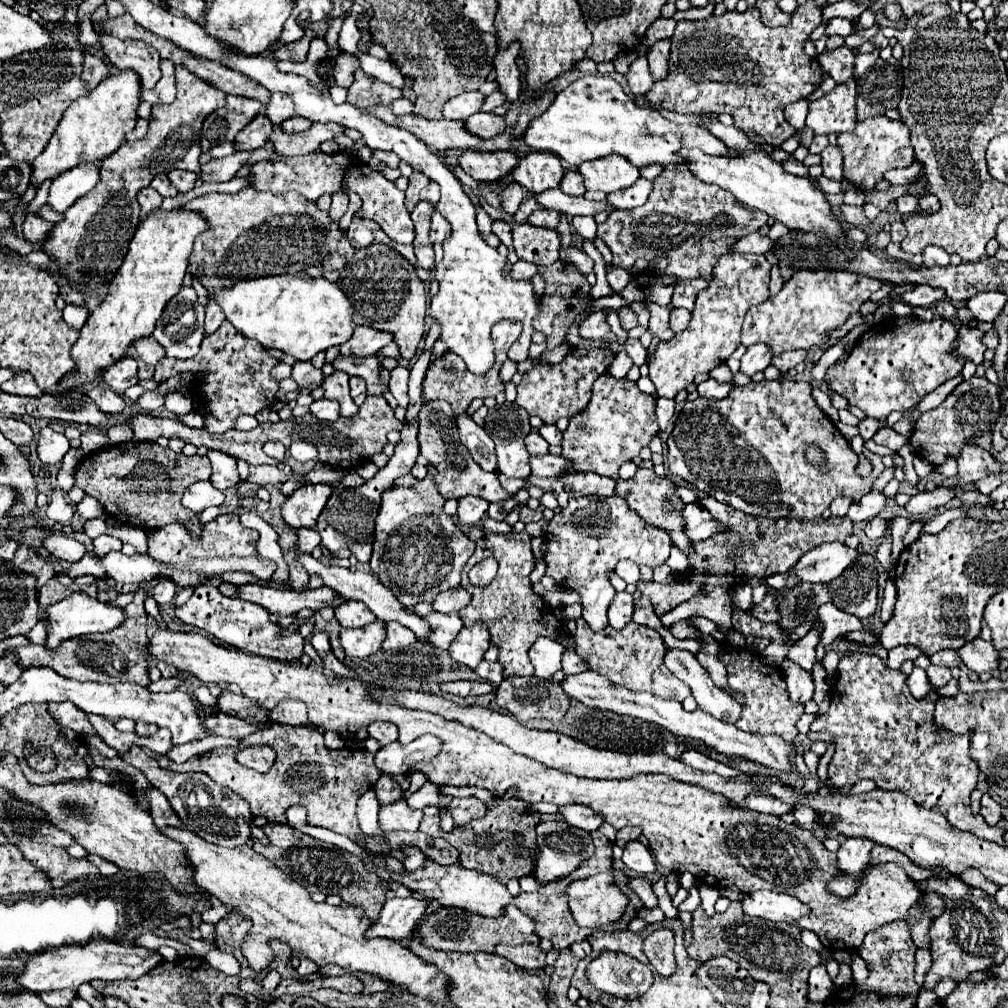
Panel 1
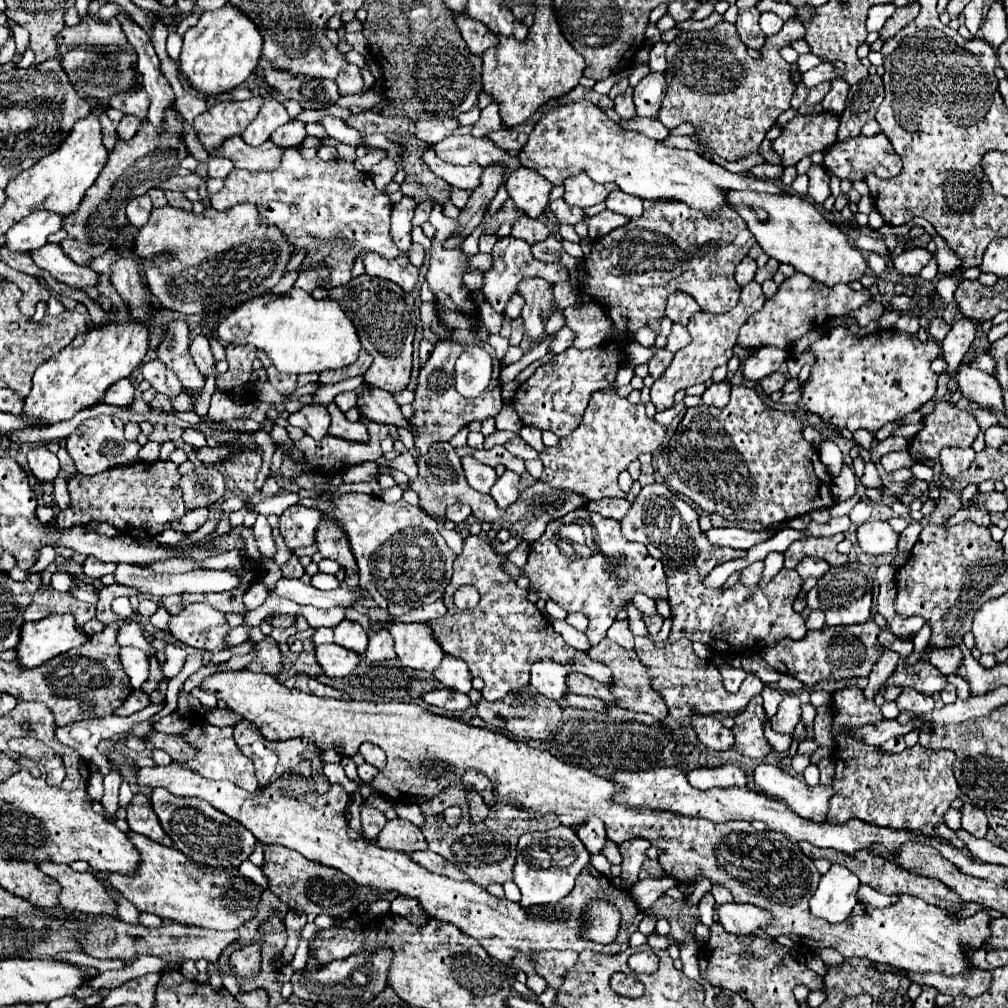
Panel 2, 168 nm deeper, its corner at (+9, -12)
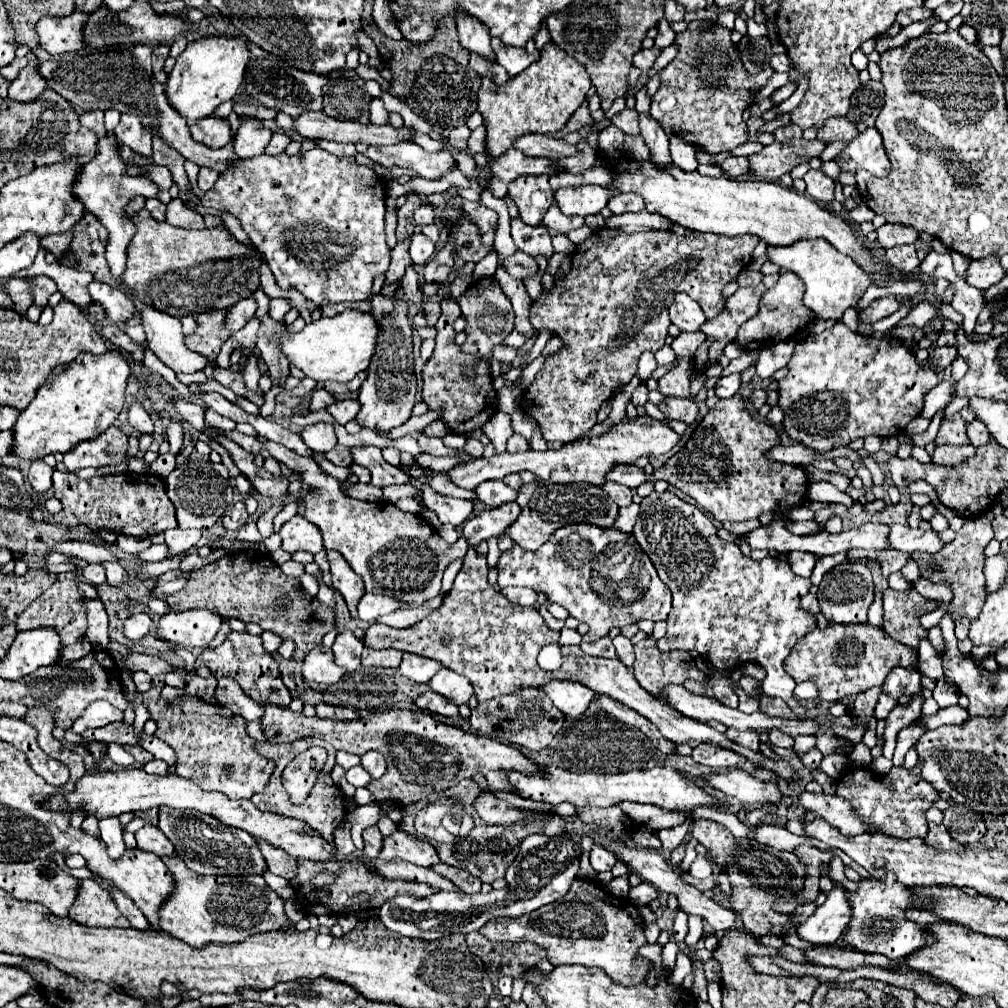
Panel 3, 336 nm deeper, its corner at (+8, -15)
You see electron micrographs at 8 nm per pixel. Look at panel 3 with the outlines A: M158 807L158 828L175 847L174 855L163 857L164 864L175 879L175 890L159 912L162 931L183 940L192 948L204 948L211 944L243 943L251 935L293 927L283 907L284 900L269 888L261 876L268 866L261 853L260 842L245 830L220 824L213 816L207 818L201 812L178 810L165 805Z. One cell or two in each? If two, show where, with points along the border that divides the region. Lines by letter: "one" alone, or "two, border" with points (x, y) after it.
A: two, border (174, 855), (200, 875), (260, 875)

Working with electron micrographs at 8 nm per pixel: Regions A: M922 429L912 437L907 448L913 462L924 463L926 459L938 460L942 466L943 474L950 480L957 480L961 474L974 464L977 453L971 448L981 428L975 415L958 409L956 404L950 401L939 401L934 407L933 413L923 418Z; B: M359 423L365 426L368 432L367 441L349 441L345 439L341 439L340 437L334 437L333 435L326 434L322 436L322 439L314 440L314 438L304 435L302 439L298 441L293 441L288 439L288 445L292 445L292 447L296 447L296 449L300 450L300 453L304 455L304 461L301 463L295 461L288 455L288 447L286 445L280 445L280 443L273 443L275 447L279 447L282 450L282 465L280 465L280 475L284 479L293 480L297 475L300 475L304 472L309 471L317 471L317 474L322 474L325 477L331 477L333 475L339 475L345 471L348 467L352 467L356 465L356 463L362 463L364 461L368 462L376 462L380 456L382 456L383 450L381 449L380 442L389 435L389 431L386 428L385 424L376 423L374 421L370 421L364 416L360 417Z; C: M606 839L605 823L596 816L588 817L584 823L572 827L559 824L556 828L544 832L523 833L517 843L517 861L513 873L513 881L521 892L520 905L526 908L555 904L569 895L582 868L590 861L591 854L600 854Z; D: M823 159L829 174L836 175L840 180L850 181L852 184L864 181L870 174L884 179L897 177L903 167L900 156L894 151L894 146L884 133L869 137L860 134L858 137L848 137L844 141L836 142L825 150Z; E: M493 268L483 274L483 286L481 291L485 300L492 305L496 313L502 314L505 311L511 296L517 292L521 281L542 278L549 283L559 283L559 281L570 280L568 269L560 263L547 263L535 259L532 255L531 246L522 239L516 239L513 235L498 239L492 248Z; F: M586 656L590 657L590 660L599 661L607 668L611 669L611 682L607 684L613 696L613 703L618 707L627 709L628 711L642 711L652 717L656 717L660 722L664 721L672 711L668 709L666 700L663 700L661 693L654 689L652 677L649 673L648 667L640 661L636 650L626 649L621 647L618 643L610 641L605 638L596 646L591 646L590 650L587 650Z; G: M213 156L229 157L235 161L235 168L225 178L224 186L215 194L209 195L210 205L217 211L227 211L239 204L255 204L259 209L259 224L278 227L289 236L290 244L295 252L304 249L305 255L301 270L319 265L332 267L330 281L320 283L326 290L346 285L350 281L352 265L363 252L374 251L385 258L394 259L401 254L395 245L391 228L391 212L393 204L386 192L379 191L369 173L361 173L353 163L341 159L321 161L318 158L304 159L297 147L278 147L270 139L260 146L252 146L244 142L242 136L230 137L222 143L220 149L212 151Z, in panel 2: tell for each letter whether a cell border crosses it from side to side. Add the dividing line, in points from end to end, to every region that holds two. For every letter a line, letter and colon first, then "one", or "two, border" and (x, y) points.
A: two, border (970, 448), (946, 446), (939, 453), (938, 459)
B: one
C: two, border (571, 827), (580, 841), (590, 854)
D: one
E: one
F: one
G: two, border (285, 148), (280, 164), (275, 170), (263, 171), (235, 168)

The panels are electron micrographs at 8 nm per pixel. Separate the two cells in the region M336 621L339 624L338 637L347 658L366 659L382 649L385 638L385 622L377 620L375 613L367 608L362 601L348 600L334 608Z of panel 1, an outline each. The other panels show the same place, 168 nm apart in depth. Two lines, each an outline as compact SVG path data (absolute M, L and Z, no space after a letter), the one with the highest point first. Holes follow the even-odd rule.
M348 600L334 608L334 612L339 628L360 628L378 621L375 613L362 601Z
M375 621L360 628L339 628L338 637L347 658L366 659L382 649L385 622Z

